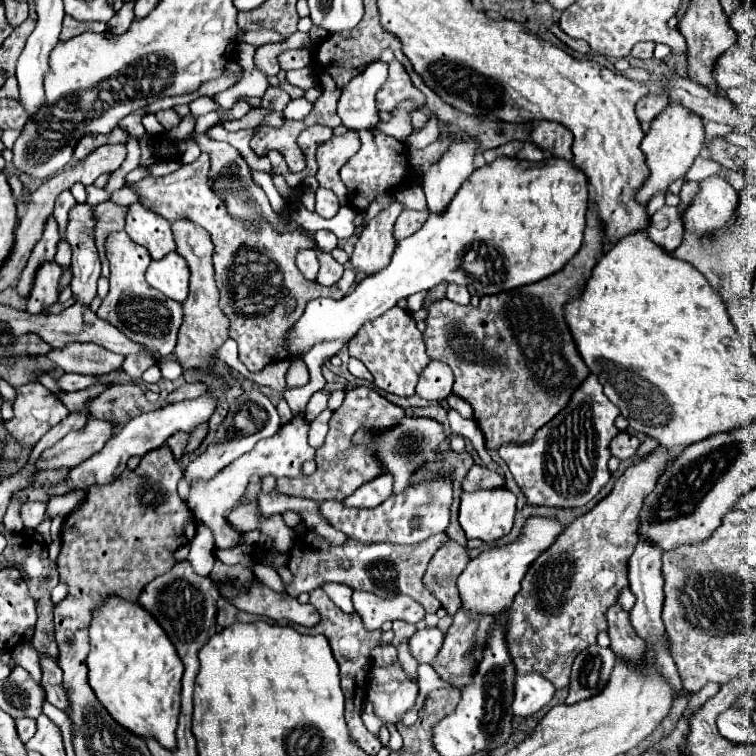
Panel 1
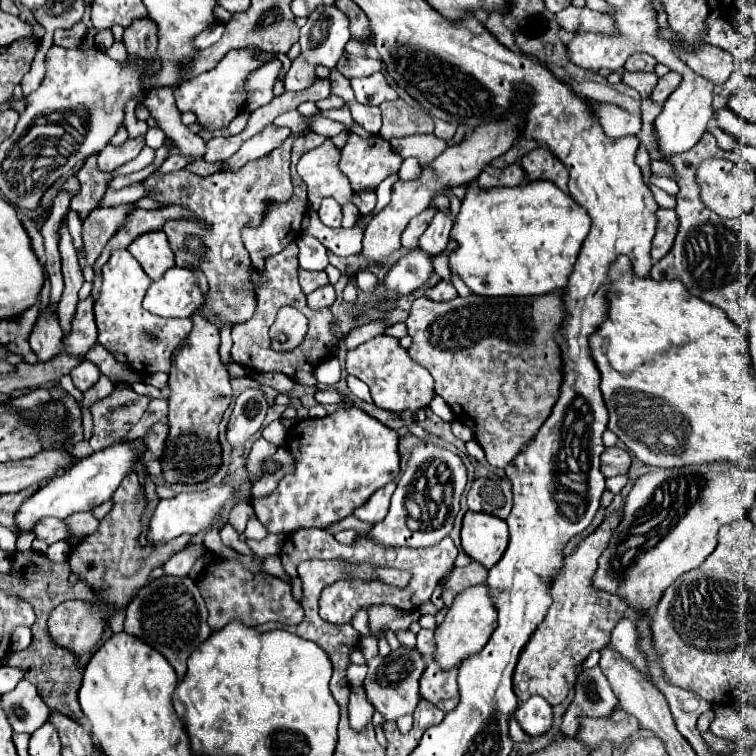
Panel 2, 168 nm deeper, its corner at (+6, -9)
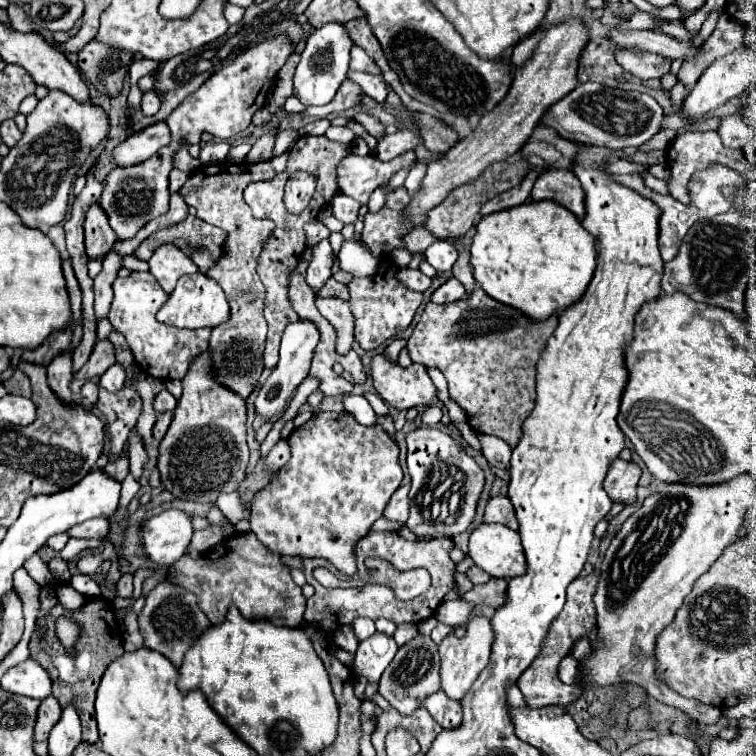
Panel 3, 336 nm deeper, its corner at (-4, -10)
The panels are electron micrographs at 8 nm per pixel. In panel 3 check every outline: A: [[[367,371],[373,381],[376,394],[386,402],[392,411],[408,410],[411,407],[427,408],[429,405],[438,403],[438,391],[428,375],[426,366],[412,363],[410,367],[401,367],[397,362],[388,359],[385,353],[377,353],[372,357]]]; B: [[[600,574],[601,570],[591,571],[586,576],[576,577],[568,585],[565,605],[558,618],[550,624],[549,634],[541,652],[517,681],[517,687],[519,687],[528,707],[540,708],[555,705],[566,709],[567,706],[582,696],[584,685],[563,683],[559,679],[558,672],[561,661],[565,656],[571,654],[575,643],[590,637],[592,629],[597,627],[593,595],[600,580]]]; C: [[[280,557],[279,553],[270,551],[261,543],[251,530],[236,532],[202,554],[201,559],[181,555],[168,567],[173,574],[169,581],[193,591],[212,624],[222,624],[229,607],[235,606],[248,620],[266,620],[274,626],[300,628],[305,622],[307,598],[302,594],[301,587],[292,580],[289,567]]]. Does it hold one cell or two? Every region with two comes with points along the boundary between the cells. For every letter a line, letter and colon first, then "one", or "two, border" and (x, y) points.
A: one
B: one
C: one

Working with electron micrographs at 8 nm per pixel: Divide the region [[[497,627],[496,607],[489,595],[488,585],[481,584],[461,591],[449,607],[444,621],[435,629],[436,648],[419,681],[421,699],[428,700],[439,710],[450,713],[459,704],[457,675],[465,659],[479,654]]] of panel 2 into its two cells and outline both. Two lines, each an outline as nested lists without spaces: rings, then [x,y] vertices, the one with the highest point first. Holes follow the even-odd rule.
[[[481,584],[461,591],[454,603],[449,607],[444,621],[435,629],[436,648],[432,653],[432,661],[437,662],[441,670],[452,670],[461,667],[465,659],[479,654],[497,627],[496,607],[489,595],[488,585]]]
[[[429,661],[419,681],[421,699],[428,700],[445,713],[452,712],[459,704],[458,671],[459,667],[441,670],[437,662]]]

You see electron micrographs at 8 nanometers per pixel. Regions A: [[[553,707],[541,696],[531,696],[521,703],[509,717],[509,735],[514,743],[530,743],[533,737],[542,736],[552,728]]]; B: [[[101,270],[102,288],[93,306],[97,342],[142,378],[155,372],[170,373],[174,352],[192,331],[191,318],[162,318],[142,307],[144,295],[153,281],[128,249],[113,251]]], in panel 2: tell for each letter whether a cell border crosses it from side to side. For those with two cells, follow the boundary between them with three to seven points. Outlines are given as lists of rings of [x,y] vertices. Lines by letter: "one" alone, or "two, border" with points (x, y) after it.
A: two, border (518, 709), (517, 723), (531, 737)
B: one

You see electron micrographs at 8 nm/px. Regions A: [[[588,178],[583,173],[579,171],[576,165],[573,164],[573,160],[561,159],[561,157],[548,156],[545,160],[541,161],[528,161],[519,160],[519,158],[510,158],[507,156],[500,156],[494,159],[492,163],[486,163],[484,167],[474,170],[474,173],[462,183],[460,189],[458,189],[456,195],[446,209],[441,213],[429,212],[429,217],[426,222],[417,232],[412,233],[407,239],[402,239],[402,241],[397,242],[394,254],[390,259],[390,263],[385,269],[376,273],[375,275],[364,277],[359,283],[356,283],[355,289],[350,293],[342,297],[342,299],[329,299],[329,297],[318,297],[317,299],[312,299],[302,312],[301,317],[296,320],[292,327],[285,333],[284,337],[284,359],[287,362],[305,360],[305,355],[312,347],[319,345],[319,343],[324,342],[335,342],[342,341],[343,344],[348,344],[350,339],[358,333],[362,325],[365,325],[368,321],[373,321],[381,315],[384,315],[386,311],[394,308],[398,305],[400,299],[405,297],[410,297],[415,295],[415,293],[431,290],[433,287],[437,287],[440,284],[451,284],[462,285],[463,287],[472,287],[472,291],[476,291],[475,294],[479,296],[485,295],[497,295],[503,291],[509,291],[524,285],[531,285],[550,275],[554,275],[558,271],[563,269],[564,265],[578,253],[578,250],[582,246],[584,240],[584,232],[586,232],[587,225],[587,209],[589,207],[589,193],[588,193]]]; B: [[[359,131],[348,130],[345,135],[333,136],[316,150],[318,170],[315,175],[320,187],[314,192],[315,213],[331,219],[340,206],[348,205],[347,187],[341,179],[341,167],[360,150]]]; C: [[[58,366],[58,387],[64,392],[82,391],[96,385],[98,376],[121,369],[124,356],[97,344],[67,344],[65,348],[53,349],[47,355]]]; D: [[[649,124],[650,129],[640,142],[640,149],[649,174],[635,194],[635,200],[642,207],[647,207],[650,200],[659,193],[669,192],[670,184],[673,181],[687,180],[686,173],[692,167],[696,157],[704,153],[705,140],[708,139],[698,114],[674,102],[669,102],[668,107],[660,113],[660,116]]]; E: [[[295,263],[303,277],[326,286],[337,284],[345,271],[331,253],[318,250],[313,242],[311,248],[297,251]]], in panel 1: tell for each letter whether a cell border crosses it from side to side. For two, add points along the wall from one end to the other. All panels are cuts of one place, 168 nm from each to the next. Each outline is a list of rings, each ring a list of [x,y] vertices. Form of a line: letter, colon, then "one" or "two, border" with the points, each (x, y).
A: one
B: two, border (320, 187), (329, 188), (341, 205)
C: two, border (60, 373), (63, 371), (78, 372), (97, 376)
D: one
E: two, border (310, 249), (316, 254), (318, 262), (315, 280)

